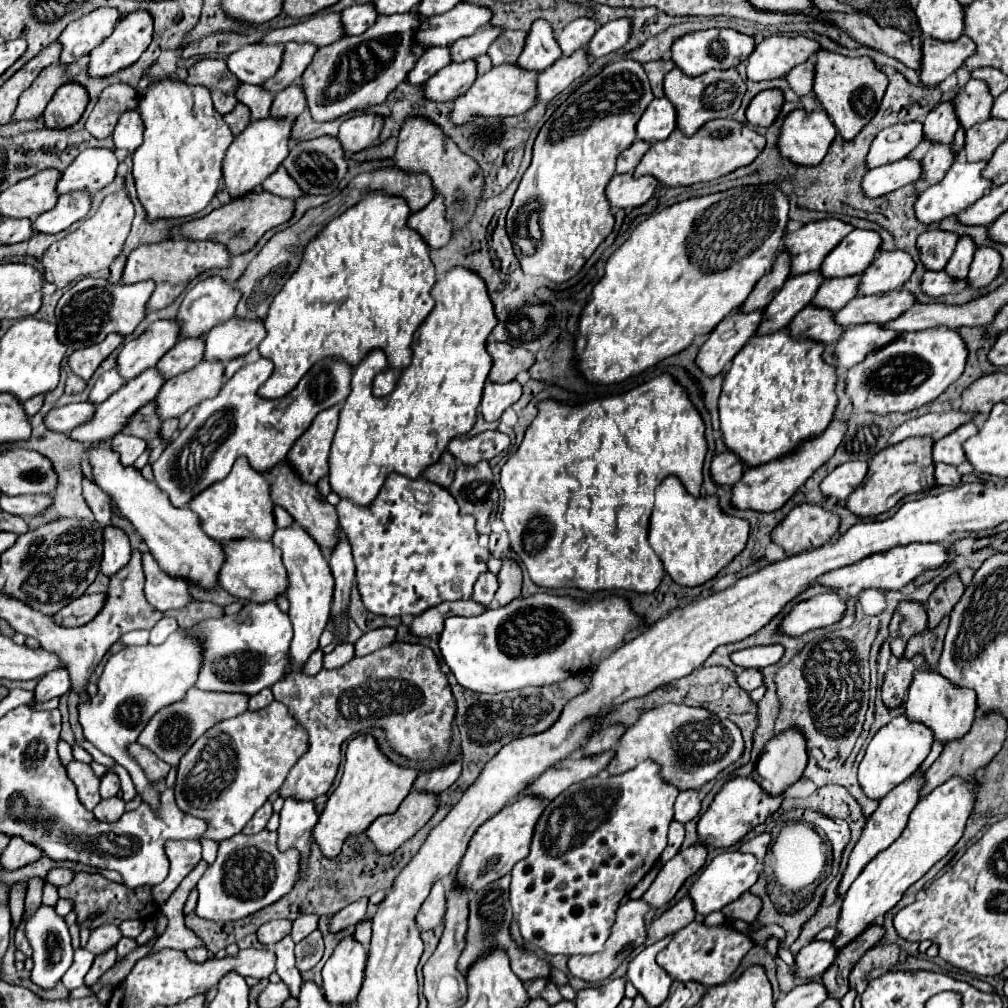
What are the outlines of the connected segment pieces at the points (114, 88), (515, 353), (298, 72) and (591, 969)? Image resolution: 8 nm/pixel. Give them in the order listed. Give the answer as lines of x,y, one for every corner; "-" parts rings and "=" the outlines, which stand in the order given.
112,84
104,88
94,110
86,120
86,130
94,138
108,138
114,132
114,124
122,112
138,108
138,98
134,100
134,90
126,84
=
492,340
486,344
486,350
494,360
488,376
490,382
512,382
520,372
528,370
534,364
534,354
526,348
516,348
=
296,42
286,44
278,72
270,80
266,80
262,86
266,90
270,90
272,96
276,96
278,92
282,92
282,88
296,84
298,78
302,76
302,72
312,62
312,56
314,56
316,50
318,48
314,44
296,44
=
628,900
626,904
622,904
616,912
616,924
612,928
612,934
608,938
608,942
604,944
602,952
596,952
592,956
572,956
568,960
568,968
576,978
582,978
586,982
604,982
618,966
620,962
638,946
644,944
646,940
646,924
644,924
644,916
650,910
650,906
644,900

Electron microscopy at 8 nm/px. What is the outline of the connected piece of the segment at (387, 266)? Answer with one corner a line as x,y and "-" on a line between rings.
370,192
358,206
346,210
342,216
332,220
318,234
318,238
306,246
296,274
274,298
264,320
266,338
262,340
258,350
262,358
274,362
274,372
260,386
260,398
274,400
286,396
320,360
342,358
348,366
356,368
372,350
384,350
388,358
388,368
382,374
376,374
372,382
374,396
382,398
394,392
402,370
408,368
412,360
410,346
414,332
434,308
434,298
430,290
436,284
434,264
428,256
428,246
418,232
406,226
408,216
410,208
406,200
398,196
384,196
382,192

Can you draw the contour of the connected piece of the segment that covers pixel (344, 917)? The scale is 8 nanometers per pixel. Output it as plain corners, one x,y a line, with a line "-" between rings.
362,898
362,900
354,902
354,904
348,904
344,910
336,912
336,914
330,918
330,922
328,922
328,930
330,930
332,934
336,934
336,932
340,932
340,930
344,930
344,928
348,928
348,926
358,924
358,922
364,918
364,914
366,914
366,904
368,904
368,900

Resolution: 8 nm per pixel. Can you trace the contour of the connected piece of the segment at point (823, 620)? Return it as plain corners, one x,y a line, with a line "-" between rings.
838,592
818,594
806,602
794,606
794,610
782,620
780,632
788,636
802,636
808,630
836,624
846,612
846,602

